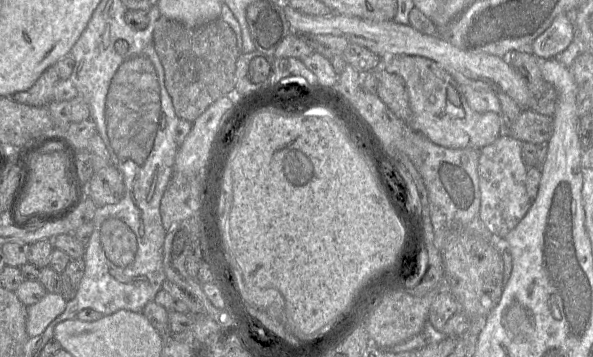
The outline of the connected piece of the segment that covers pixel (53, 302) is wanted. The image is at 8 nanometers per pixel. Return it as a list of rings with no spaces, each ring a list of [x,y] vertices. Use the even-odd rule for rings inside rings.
[[[46,293],[37,303],[27,306],[26,332],[30,337],[41,335],[66,308],[60,293]]]

